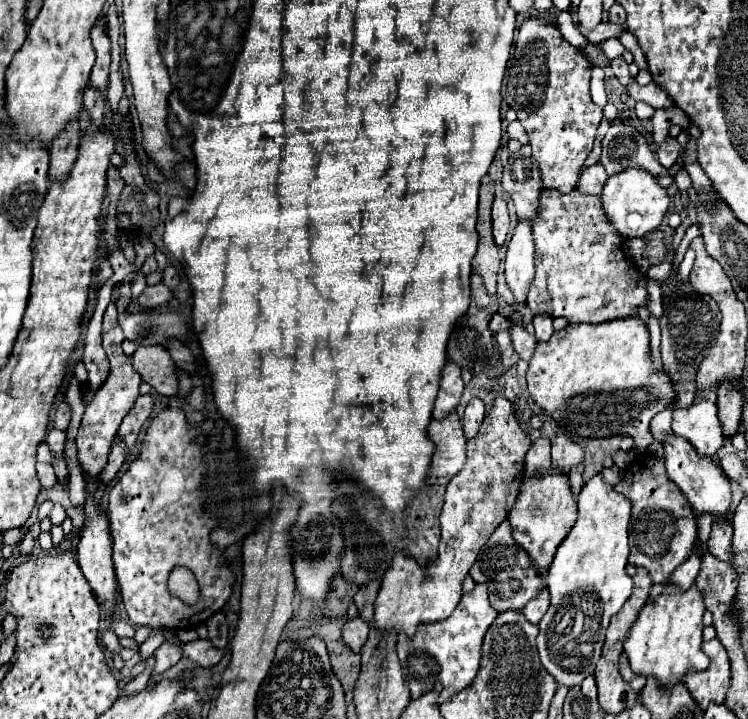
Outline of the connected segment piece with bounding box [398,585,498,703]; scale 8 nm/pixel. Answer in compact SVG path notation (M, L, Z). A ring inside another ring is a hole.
M476 585L470 593L464 593L458 607L446 621L418 625L414 637L398 637L398 657L402 665L404 683L410 689L410 699L418 699L420 695L432 691L436 683L442 685L440 703L468 687L480 665L480 647L482 639L496 619L496 611L488 603L488 589L484 585Z

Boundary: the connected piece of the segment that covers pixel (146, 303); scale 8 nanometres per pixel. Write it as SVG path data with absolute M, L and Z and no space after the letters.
M158 283L158 285L154 285L154 287L146 287L144 293L138 297L138 303L140 303L144 309L154 309L154 307L158 307L158 305L168 303L170 299L172 299L170 289L168 289L166 285Z

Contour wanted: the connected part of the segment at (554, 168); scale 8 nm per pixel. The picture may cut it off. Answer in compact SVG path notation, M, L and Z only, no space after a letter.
M528 19L522 23L518 41L516 41L516 51L508 63L506 101L508 105L516 105L512 109L516 109L518 119L530 137L532 157L536 159L540 167L542 183L546 189L570 193L576 187L576 181L586 157L592 151L596 129L602 121L602 107L592 103L592 97L590 97L590 69L592 69L592 63L586 59L586 55L580 49L572 47L552 21Z

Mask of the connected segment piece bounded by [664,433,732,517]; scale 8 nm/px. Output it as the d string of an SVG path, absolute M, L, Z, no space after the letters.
M670 433L666 437L668 439L664 441L664 461L666 461L668 477L684 491L684 495L688 497L688 501L696 513L708 511L714 517L724 517L730 507L730 501L732 501L732 489L730 489L726 475L722 473L722 469L712 459L700 459L696 455L694 447L684 437L680 437L676 433Z

